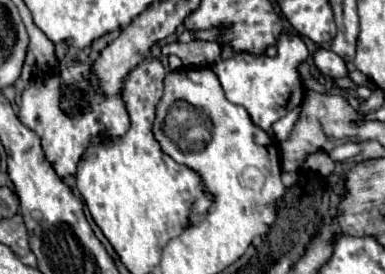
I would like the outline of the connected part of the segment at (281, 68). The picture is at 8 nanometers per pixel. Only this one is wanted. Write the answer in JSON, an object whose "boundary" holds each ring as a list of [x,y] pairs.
{"boundary":[[[283,33],[277,41],[277,55],[253,55],[253,53],[237,53],[231,59],[217,61],[213,65],[215,75],[219,77],[225,97],[231,103],[243,105],[251,117],[251,121],[261,127],[269,129],[277,119],[285,117],[289,109],[297,107],[303,99],[303,81],[299,75],[299,65],[305,63],[309,57],[309,51],[301,37]]]}

